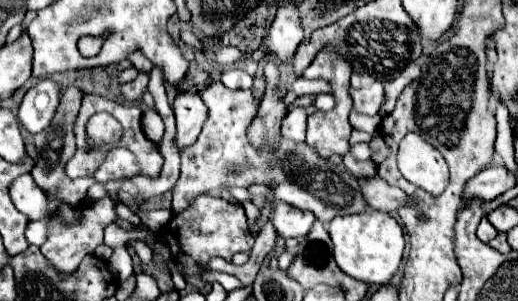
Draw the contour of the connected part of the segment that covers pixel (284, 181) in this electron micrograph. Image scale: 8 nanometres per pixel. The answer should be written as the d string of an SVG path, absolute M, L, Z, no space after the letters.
M210 83L202 91L202 99L208 99L208 119L196 143L180 149L182 171L172 189L174 211L182 211L188 205L188 199L200 193L226 187L250 187L254 183L266 187L272 183L278 201L298 209L308 209L324 223L330 223L336 215L352 215L366 209L358 181L346 171L346 167L334 165L330 159L316 155L306 143L292 143L280 137L280 147L276 147L276 151L264 151L264 147L256 149L248 143L246 131L258 111L252 91L232 91L222 83Z

